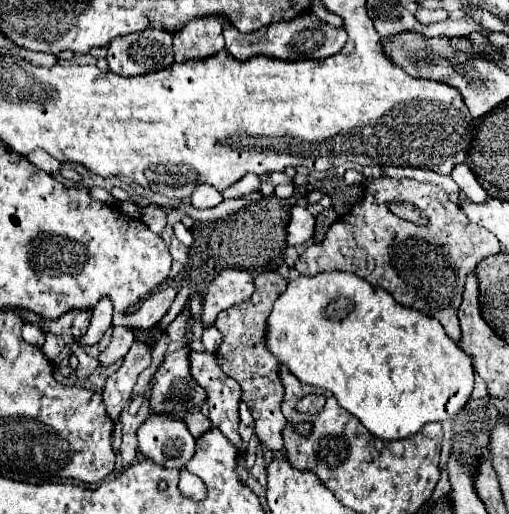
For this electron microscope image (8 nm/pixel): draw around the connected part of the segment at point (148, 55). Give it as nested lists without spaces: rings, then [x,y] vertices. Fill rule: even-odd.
[[[148,28],[138,34],[114,38],[108,46],[108,68],[120,76],[138,76],[162,70],[174,62],[172,34]]]

